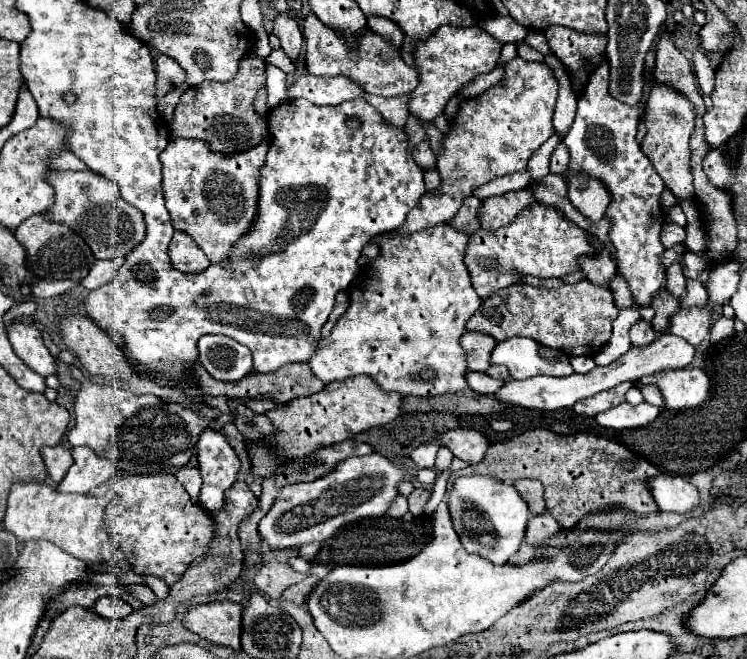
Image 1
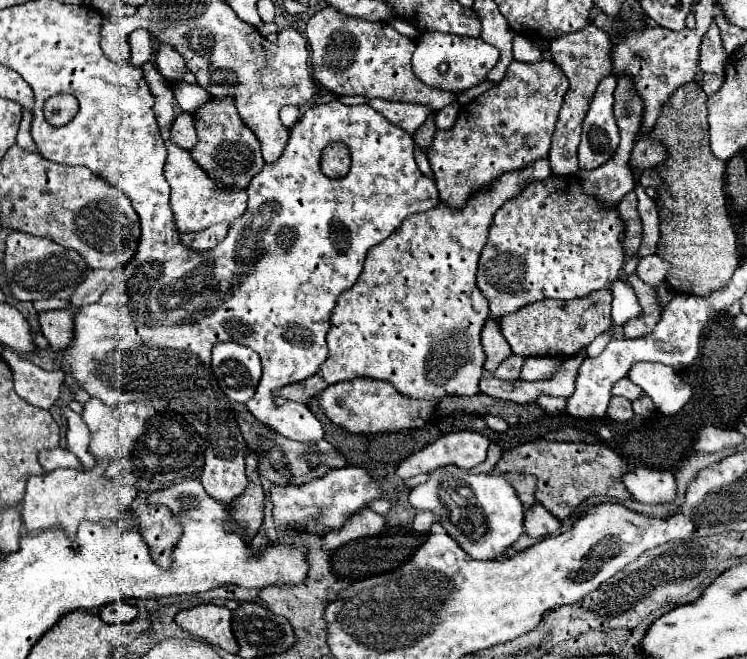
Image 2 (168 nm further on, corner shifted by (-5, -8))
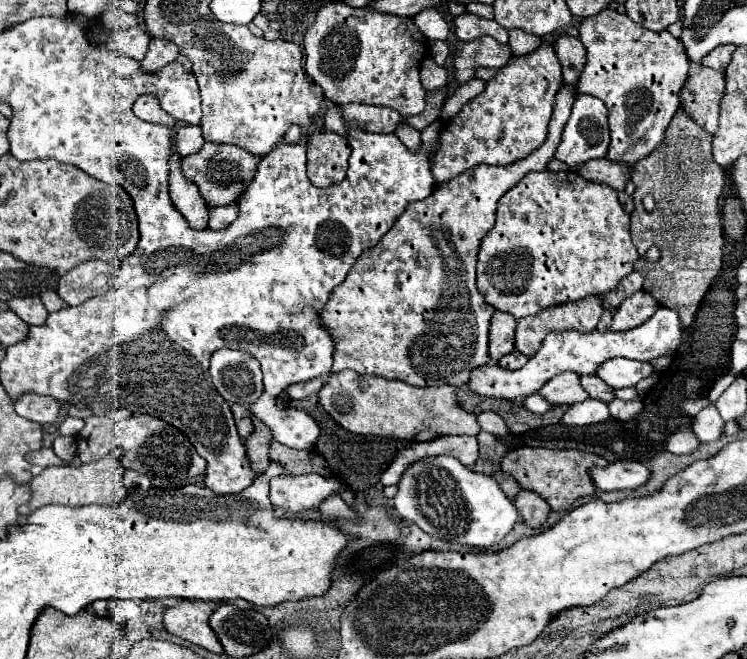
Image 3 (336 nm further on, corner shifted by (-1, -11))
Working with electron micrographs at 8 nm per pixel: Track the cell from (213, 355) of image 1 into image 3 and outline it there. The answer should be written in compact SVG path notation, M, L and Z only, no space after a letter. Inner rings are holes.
M216 350L210 358L210 376L228 404L248 406L262 394L260 364L248 352Z

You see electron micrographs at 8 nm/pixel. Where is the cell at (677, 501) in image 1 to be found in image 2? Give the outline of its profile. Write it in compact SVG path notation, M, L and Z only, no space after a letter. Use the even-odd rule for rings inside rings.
M634 465L622 477L622 483L630 495L642 503L670 503L676 497L676 481L670 471Z

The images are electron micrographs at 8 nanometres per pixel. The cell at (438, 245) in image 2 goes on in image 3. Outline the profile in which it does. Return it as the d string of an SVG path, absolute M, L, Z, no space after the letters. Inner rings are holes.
M564 84L560 86L558 94L556 94L556 106L554 106L554 116L548 124L548 138L546 142L538 148L538 152L532 152L526 160L518 160L510 166L476 166L474 170L468 170L464 174L460 174L458 178L440 184L434 188L434 192L420 202L414 202L406 208L406 212L394 222L394 226L384 234L384 238L374 246L368 248L366 252L362 252L362 256L356 260L356 264L350 268L346 280L334 288L334 292L330 294L328 304L322 310L322 326L330 332L330 338L334 340L334 364L332 364L332 372L342 372L342 370L354 370L358 374L368 374L368 376L380 376L386 380L402 380L410 386L418 386L418 388L430 388L430 386L454 386L454 388L464 388L470 382L470 372L474 372L474 368L480 368L480 364L488 364L488 324L492 318L494 308L490 308L490 304L484 302L482 294L476 290L476 254L480 248L482 238L490 232L490 228L494 228L494 220L496 220L496 204L498 200L504 196L506 190L510 190L514 184L518 184L518 180L522 180L522 176L526 176L526 172L538 172L538 170L546 170L546 164L554 158L554 152L560 142L561 133L564 130L564 122L570 118L570 108L574 102L574 90L566 88Z

